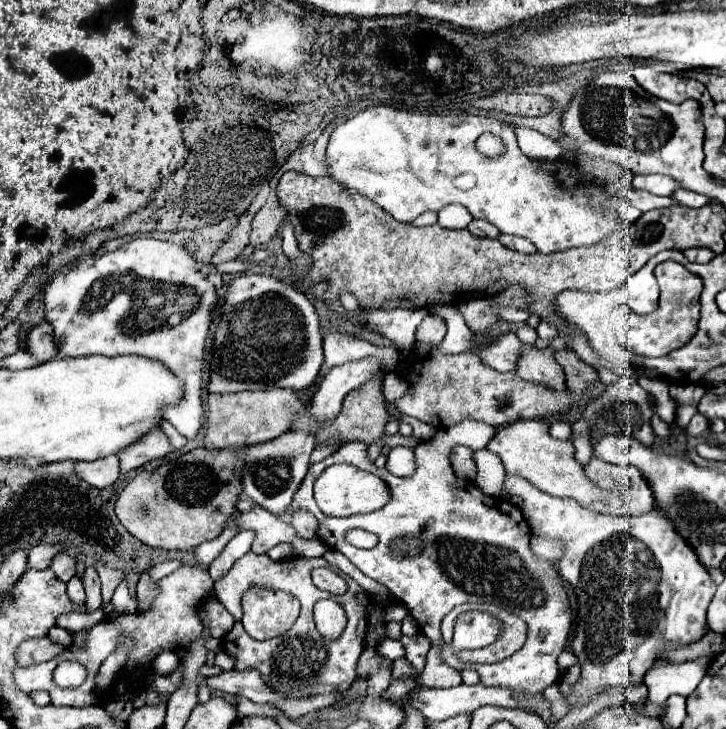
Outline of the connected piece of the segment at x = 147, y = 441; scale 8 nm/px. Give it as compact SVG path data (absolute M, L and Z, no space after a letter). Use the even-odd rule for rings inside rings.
M156 428L156 430L148 432L142 440L138 440L136 444L128 446L126 450L122 450L118 454L120 470L122 470L122 474L126 474L130 470L136 470L136 468L152 462L152 460L164 458L172 452L174 452L174 446L166 438L166 434L160 428Z

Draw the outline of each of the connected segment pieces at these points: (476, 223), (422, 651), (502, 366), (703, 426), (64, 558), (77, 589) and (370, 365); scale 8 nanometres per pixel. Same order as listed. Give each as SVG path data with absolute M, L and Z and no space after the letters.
M473 219L468 225L468 230L475 236L482 238L496 239L500 234L494 225L485 220Z
M418 634L418 638L408 638L408 636L402 636L400 638L404 642L404 648L406 648L406 660L410 662L410 666L416 670L416 672L422 672L424 668L424 662L426 662L426 654L430 650L430 640L422 634Z
M504 334L502 338L494 340L490 346L478 348L474 352L480 354L484 364L488 364L490 368L494 368L498 372L512 372L512 370L516 370L516 362L526 348L530 348L530 346L522 344L516 338L516 334Z
M696 412L694 418L690 420L690 424L686 426L686 434L688 434L690 438L694 438L694 436L702 436L708 427L709 420L700 414L700 412Z
M62 552L62 554L58 554L54 560L52 560L52 570L54 570L54 574L62 580L62 582L68 582L72 576L74 576L74 558L70 556L70 554L66 554L66 552Z
M70 580L66 586L68 586L68 596L70 596L70 600L72 600L74 604L84 604L86 594L84 594L82 582L80 582L80 580Z
M364 358L342 366L334 366L322 378L318 392L312 398L312 406L310 406L312 416L318 422L326 422L338 416L344 396L350 390L358 388L360 384L368 382L378 370L380 370L380 360L374 360L374 358Z

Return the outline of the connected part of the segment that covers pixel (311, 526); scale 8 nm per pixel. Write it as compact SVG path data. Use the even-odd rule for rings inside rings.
M298 510L298 512L294 512L290 524L292 524L292 528L298 532L298 536L302 536L304 540L316 538L318 520L314 520L314 518L310 516L310 512L306 512L306 510Z

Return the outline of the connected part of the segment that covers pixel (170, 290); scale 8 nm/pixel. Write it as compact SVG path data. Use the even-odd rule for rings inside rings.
M136 238L114 252L98 256L88 268L70 268L66 272L58 272L44 292L46 322L54 326L54 338L62 356L140 354L162 360L176 376L186 382L186 398L162 414L162 418L168 420L186 438L194 438L202 428L202 370L207 361L205 346L210 332L210 306L214 308L216 302L218 292L206 280L206 274L196 268L194 252L182 244L156 238ZM172 314L180 314L178 324L172 324Z

